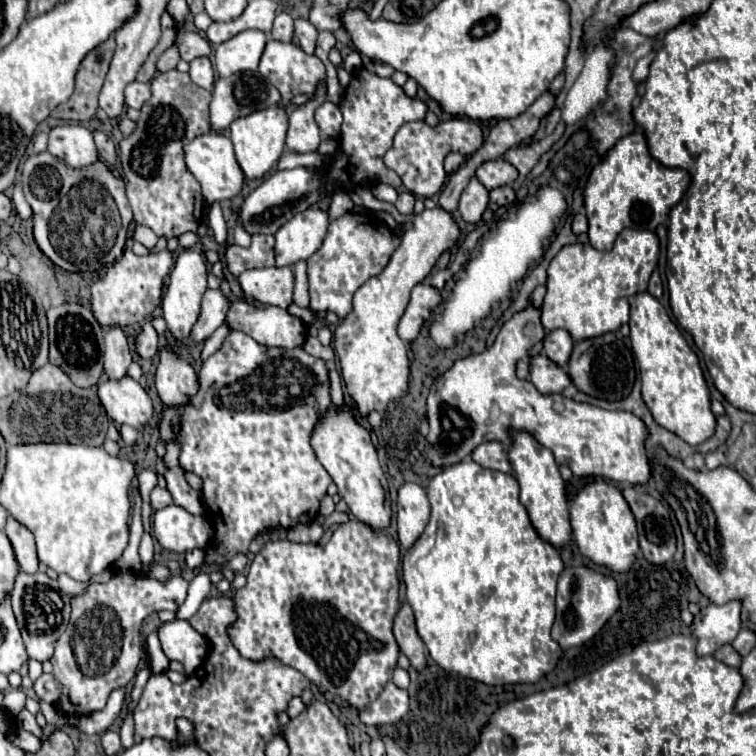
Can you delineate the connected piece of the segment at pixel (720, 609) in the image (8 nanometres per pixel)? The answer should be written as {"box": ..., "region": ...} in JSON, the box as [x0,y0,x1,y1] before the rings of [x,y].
{"box":[690,603,740,655],"region":[[[724,603],[702,607],[694,615],[690,625],[692,637],[696,639],[696,655],[712,655],[722,645],[730,643],[740,631],[740,603]]]}

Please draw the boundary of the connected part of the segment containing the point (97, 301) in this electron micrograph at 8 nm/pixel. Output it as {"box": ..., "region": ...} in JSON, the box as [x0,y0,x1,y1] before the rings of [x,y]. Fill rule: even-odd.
{"box":[92,249,172,327],"region":[[[126,249],[124,255],[106,271],[106,275],[92,285],[92,313],[98,323],[102,327],[126,327],[146,321],[160,305],[164,277],[170,273],[170,267],[172,255],[168,251],[138,257],[132,249]]]}

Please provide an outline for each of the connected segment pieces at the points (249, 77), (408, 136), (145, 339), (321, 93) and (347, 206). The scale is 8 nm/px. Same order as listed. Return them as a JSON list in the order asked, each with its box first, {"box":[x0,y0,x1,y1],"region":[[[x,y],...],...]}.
[{"box":[210,73,280,131],"region":[[[234,73],[232,77],[220,77],[214,83],[214,91],[212,91],[212,103],[210,103],[210,123],[214,131],[222,131],[226,129],[234,119],[242,117],[242,115],[250,115],[254,111],[266,109],[270,105],[280,103],[280,95],[278,89],[260,73]]]},{"box":[384,117,482,197],"region":[[[454,117],[448,121],[440,121],[438,127],[428,127],[424,121],[406,123],[394,137],[392,149],[384,155],[384,165],[392,169],[400,179],[402,185],[416,197],[432,197],[440,193],[446,171],[444,159],[448,153],[460,153],[464,157],[472,155],[482,145],[482,129],[476,121]]]},{"box":[136,321,158,359],"region":[[[148,321],[142,325],[140,333],[136,335],[136,353],[142,359],[152,359],[158,353],[158,333]]]},{"box":[286,81,326,153],"region":[[[320,81],[316,85],[316,93],[290,115],[290,127],[286,137],[286,147],[290,151],[310,153],[318,149],[322,137],[320,137],[320,127],[314,119],[314,111],[324,101],[326,101],[326,81]]]},{"box":[328,193,354,221],"region":[[[334,193],[334,199],[332,199],[330,209],[328,209],[328,219],[334,221],[340,215],[348,213],[352,207],[354,207],[354,203],[352,203],[352,199],[346,193]]]}]

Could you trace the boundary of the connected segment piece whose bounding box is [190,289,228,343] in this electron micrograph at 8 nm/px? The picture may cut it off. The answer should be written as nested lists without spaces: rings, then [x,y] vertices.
[[[208,289],[204,299],[202,299],[202,309],[196,325],[192,327],[190,341],[192,343],[202,343],[206,337],[210,337],[226,319],[228,311],[228,299],[222,295],[220,289]]]

